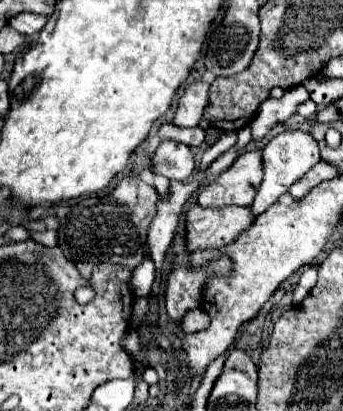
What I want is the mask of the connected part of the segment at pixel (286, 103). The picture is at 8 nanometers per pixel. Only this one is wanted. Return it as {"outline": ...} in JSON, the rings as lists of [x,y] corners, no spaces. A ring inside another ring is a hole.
{"outline":[[[300,85],[300,87],[288,89],[284,93],[284,97],[280,97],[280,99],[272,99],[272,97],[266,99],[250,123],[252,141],[264,139],[272,127],[276,127],[278,123],[284,123],[288,117],[292,117],[296,113],[298,105],[304,103],[308,97],[310,97],[308,91]]]}

